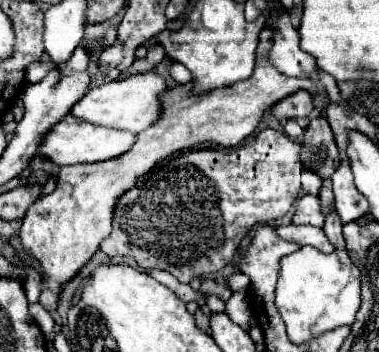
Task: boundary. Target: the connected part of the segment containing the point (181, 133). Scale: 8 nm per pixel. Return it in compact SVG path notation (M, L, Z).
M272 24L260 32L256 66L250 78L236 82L236 86L208 90L208 94L188 94L188 90L192 90L192 82L168 90L162 98L164 114L154 126L138 134L138 140L130 152L106 162L64 166L60 170L56 190L48 196L40 196L28 208L18 238L22 242L22 248L40 264L40 276L42 276L40 304L48 312L54 312L58 308L60 292L64 284L70 282L82 270L82 266L98 250L100 242L110 234L112 210L116 206L116 200L126 190L136 186L138 178L148 174L148 170L156 162L168 158L174 152L192 148L202 142L220 144L224 148L238 146L256 130L266 110L270 110L276 102L280 102L280 98L286 98L296 90L308 90L310 94L314 94L322 88L328 92L332 102L338 102L346 110L350 110L340 98L336 80L324 70L318 70L318 80L290 78L280 74L276 66L272 66L272 62L268 60L268 52L272 48L272 36L274 36Z

